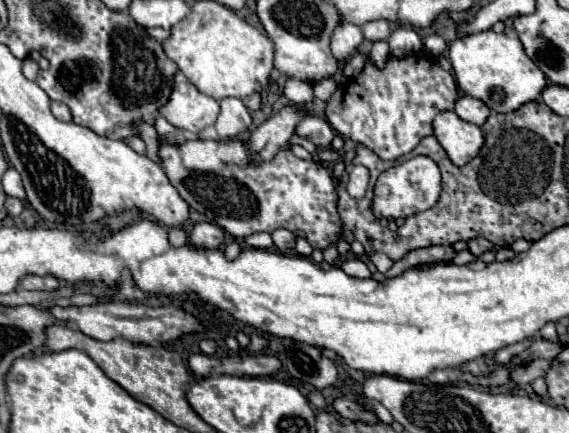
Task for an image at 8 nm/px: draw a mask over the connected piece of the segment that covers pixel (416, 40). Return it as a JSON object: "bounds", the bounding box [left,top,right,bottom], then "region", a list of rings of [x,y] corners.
{"bounds":[390,27,422,57],"region":[[[398,27],[392,31],[390,39],[390,55],[392,57],[408,57],[408,53],[420,53],[422,51],[422,39],[412,27]]]}

